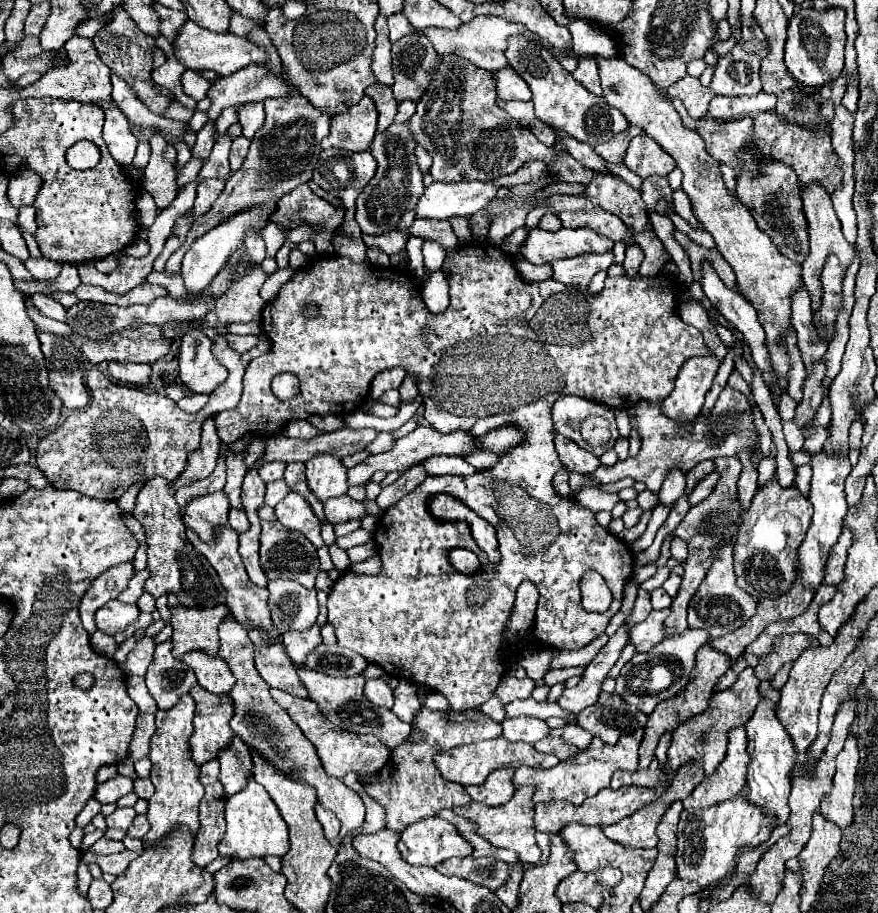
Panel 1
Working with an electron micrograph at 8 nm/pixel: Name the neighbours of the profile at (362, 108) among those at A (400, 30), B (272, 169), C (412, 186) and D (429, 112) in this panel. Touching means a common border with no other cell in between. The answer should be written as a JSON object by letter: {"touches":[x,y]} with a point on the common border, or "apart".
{"A":"apart","B":{"touches":[327,135]},"C":{"touches":[372,141]},"D":"apart"}

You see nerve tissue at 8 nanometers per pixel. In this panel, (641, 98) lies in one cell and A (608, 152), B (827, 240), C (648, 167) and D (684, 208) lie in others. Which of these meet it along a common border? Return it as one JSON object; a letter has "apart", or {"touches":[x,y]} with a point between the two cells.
{"A":{"touches":[637,126]},"B":{"touches":[801,275]},"C":{"touches":[660,147]},"D":{"touches":[691,207]}}

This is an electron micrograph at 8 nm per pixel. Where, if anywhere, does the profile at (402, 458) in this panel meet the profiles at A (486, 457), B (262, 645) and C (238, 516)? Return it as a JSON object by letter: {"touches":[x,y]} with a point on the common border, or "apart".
{"A":{"touches":[467,452]},"B":"apart","C":"apart"}

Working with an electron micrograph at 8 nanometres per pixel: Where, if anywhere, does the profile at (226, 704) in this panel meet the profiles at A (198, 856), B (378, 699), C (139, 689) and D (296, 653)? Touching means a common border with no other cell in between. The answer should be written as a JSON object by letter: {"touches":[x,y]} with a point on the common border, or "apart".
{"A":{"touches":[208,761]},"B":"apart","C":"apart","D":"apart"}

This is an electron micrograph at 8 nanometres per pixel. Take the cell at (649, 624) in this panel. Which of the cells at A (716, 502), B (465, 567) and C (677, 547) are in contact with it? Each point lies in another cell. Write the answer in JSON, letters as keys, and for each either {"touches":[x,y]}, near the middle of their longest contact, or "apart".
{"A":{"touches":[664,620]},"B":"apart","C":"apart"}

